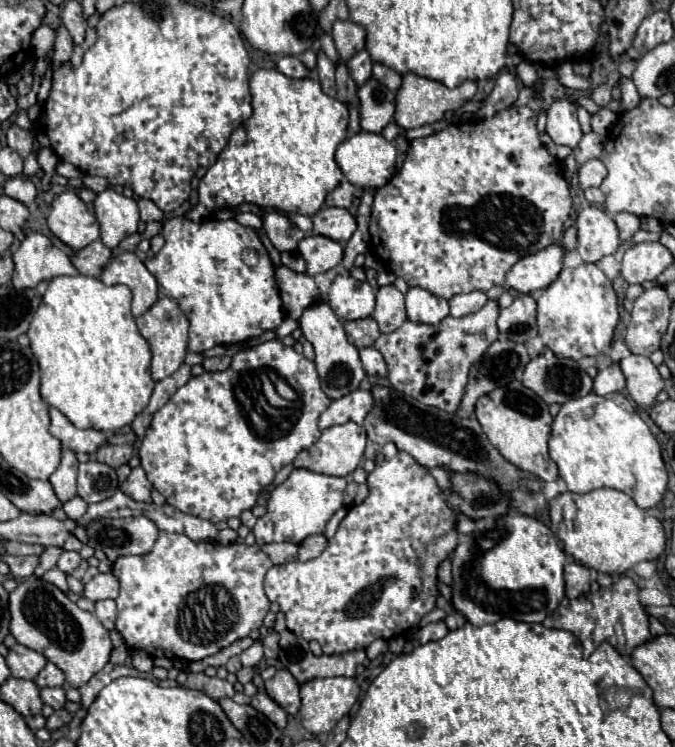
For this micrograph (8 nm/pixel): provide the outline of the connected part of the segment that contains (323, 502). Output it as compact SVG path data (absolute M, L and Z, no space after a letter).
M293 469L291 475L271 491L267 513L257 519L253 527L257 545L273 543L273 541L289 541L301 543L311 535L323 535L327 521L333 517L335 511L343 507L343 491L347 481L343 477L331 477L313 473L309 469Z

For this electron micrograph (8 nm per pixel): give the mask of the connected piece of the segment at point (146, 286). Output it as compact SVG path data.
M121 253L113 257L101 271L99 277L105 285L123 283L133 291L131 311L135 317L145 313L157 301L157 281L147 271L143 261L135 253Z

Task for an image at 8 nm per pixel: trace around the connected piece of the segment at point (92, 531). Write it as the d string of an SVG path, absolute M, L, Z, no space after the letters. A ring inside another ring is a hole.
M125 517L125 519L97 519L85 527L89 545L105 551L109 561L121 555L143 555L149 553L157 541L159 529L147 517Z

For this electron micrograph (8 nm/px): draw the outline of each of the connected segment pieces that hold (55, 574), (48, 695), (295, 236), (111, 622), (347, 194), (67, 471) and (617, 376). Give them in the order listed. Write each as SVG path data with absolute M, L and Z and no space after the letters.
M53 567L51 571L47 571L45 575L43 575L43 579L45 581L49 581L49 583L53 583L53 585L57 585L61 591L69 591L69 587L67 587L67 575L63 573L63 571L59 571L57 567Z
M45 687L41 689L43 703L51 705L53 709L61 709L65 705L65 689L63 687Z
M269 211L263 215L263 229L267 233L267 237L271 239L271 243L275 245L277 251L293 251L297 247L297 243L305 237L305 233L293 225L287 215L279 213L279 211Z
M103 599L95 603L95 615L99 621L105 625L105 629L115 629L115 617L117 617L117 607L113 599Z
M343 179L327 197L325 197L325 205L327 207L345 207L349 209L351 207L351 201L353 201L353 195L355 195L355 187Z
M67 449L67 451L61 453L61 465L55 469L55 473L49 479L55 493L57 493L57 497L61 497L63 503L77 495L77 491L75 491L77 467L79 467L79 461L77 461L75 453Z
M613 363L609 365L607 369L601 369L595 377L595 387L593 391L597 395L607 395L607 393L615 393L615 391L621 391L625 389L625 375L619 367L619 363Z

